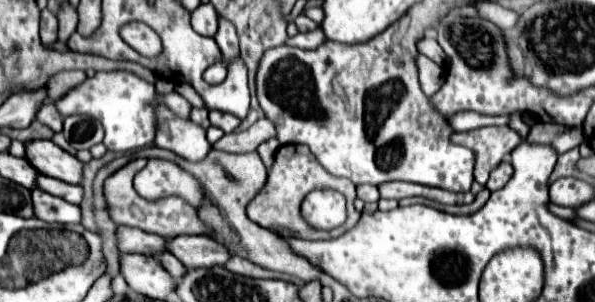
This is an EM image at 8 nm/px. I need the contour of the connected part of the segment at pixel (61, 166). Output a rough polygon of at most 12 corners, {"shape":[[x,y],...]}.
{"shape":[[53,141],[25,143],[43,175],[79,185],[83,163]]}

